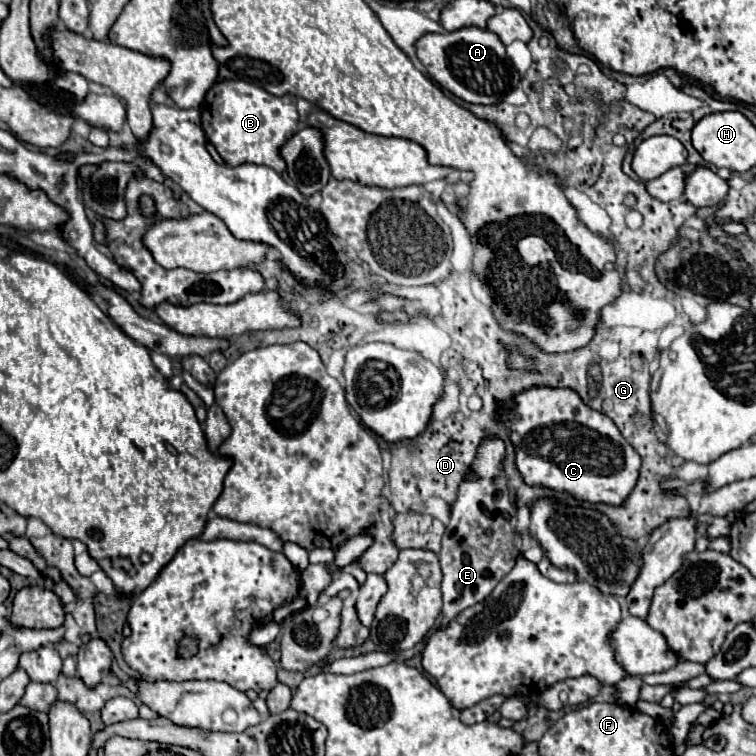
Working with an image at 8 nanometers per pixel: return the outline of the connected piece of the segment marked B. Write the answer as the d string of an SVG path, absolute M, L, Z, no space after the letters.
M245 80L215 82L205 96L207 112L203 112L201 106L201 122L205 136L229 166L261 164L281 174L287 168L281 156L281 148L293 134L299 132L299 114L295 102L297 98L291 94L279 98Z

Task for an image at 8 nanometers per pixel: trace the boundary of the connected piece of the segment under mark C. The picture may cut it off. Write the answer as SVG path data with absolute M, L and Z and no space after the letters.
M533 386L529 390L515 394L511 400L515 402L515 406L497 402L499 408L495 416L511 430L511 442L515 446L515 466L527 486L567 492L575 500L585 500L591 504L609 504L609 506L625 504L625 500L637 486L641 456L621 436L617 424L609 416L587 406L573 388Z

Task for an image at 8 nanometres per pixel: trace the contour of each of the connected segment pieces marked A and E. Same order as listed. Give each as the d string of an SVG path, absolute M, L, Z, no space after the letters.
M475 26L457 32L425 34L417 40L417 58L441 88L471 104L499 104L521 82L521 74L509 60L501 38Z
M489 438L481 442L481 448L477 452L477 458L471 466L473 474L477 476L477 480L467 480L461 484L459 488L459 496L451 508L451 520L447 524L445 536L443 536L443 548L439 552L439 562L441 562L441 570L443 570L443 624L447 624L449 620L453 620L453 616L457 616L457 612L485 600L491 590L495 588L495 584L513 568L515 558L521 554L521 538L515 530L517 524L517 516L515 516L515 506L509 500L509 490L507 490L507 480L501 468L501 460L505 456L505 444L497 438Z

